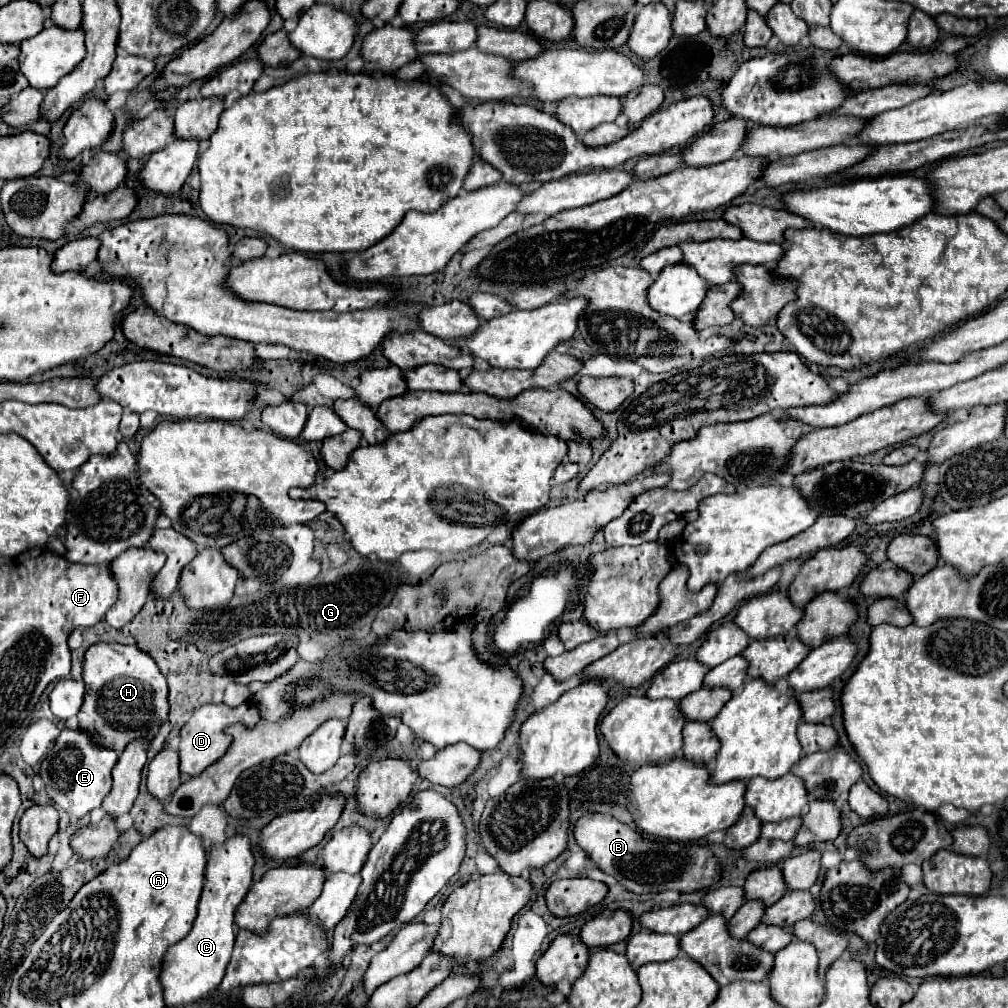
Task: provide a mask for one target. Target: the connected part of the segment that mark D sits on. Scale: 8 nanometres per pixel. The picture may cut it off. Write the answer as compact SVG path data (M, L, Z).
M243 703L239 707L227 707L227 705L201 705L199 709L193 711L191 719L181 727L181 743L179 743L179 769L183 775L195 777L203 773L211 763L215 763L219 757L225 755L227 747L231 745L233 737L227 733L227 727L233 723L243 723L243 725L253 725L259 721L257 707L255 703Z

